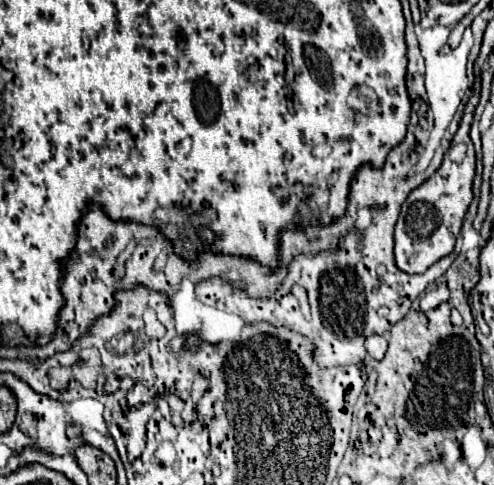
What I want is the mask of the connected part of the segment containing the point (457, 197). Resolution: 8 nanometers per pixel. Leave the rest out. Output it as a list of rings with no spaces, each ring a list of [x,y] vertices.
[[[472,98],[464,110],[462,122],[458,132],[454,134],[454,142],[464,142],[468,146],[468,154],[462,164],[454,164],[444,158],[442,166],[436,170],[432,178],[428,178],[424,184],[420,184],[416,190],[410,192],[402,206],[402,214],[396,222],[394,230],[394,254],[396,254],[396,266],[402,272],[408,274],[424,274],[436,260],[448,256],[454,250],[454,242],[460,234],[466,210],[472,202],[472,180],[474,180],[474,146],[470,142],[470,124],[472,124],[472,112],[478,102]]]

